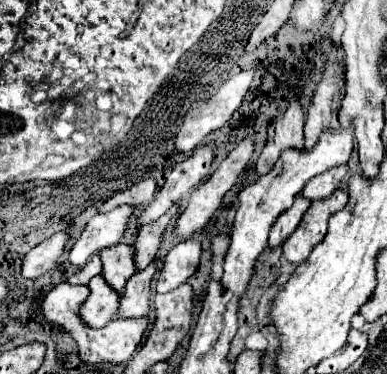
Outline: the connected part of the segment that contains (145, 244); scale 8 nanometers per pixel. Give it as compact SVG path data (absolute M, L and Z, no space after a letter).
M174 205L162 219L156 219L152 223L146 223L140 227L138 231L138 239L134 243L134 249L136 249L136 267L138 271L144 269L148 263L154 261L158 249L160 249L160 241L162 241L162 233L166 231L170 219L180 211L178 205Z

